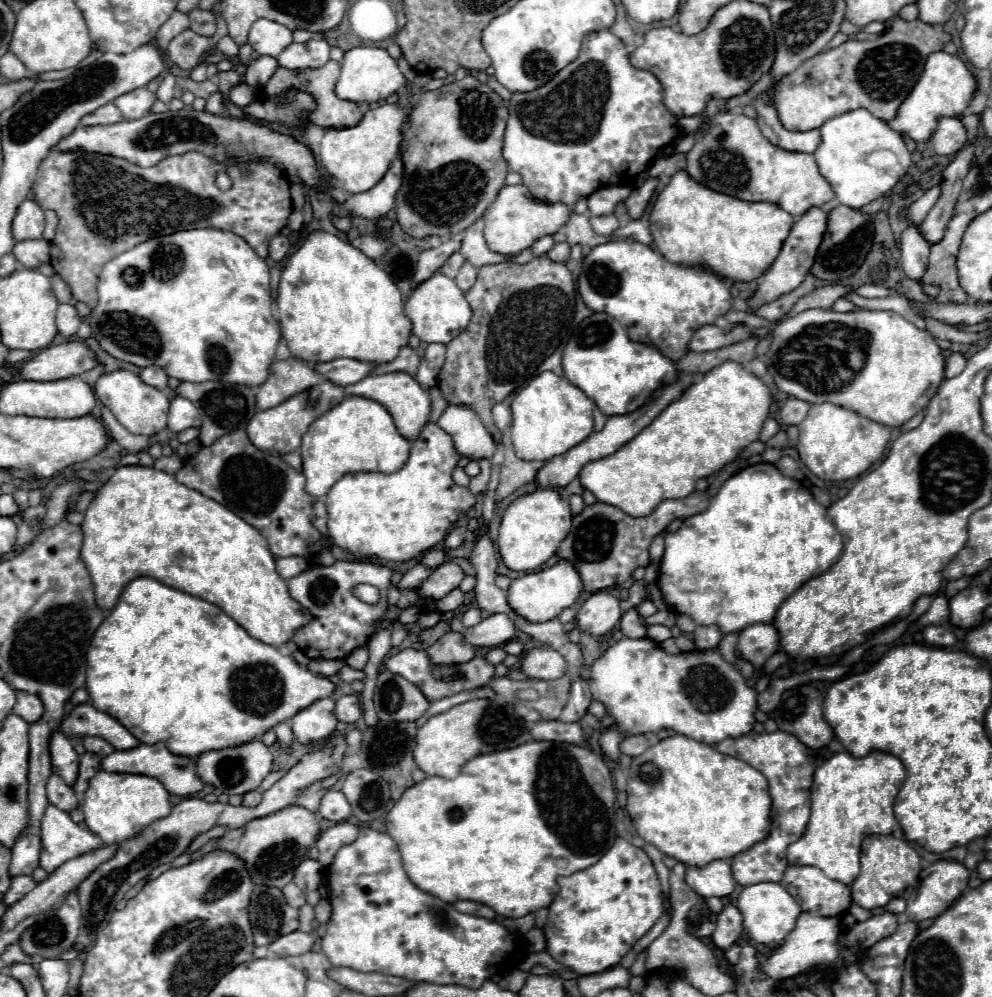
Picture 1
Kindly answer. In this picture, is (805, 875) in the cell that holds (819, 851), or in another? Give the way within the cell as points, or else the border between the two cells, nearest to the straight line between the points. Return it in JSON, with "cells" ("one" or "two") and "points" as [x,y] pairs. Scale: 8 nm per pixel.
{"cells":"two","points":[[789,865],[815,866],[822,870],[828,878],[850,886]]}

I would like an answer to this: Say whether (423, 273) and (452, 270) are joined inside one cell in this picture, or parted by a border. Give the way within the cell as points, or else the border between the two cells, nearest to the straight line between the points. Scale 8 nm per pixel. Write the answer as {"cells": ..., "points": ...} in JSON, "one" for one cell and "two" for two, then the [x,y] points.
{"cells":"two","points":[[439,271],[439,269],[446,263],[446,260],[448,260],[448,258],[450,258],[450,256],[452,256],[454,252],[460,251]]}

